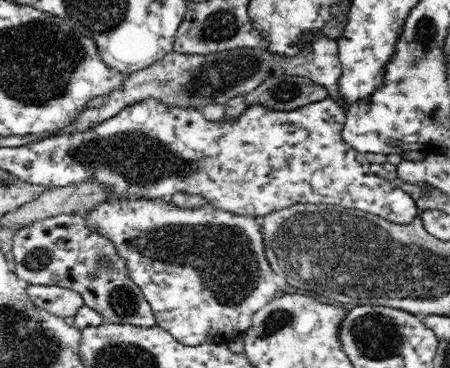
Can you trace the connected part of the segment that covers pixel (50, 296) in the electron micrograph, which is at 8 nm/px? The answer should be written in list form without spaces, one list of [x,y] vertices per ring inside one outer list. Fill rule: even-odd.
[[[53,285],[26,286],[26,293],[36,307],[68,321],[83,306],[82,296],[77,291]]]

